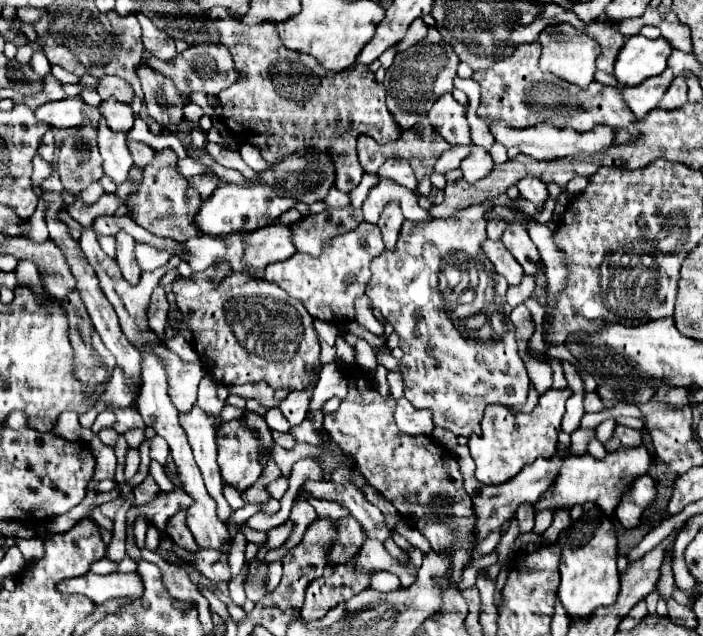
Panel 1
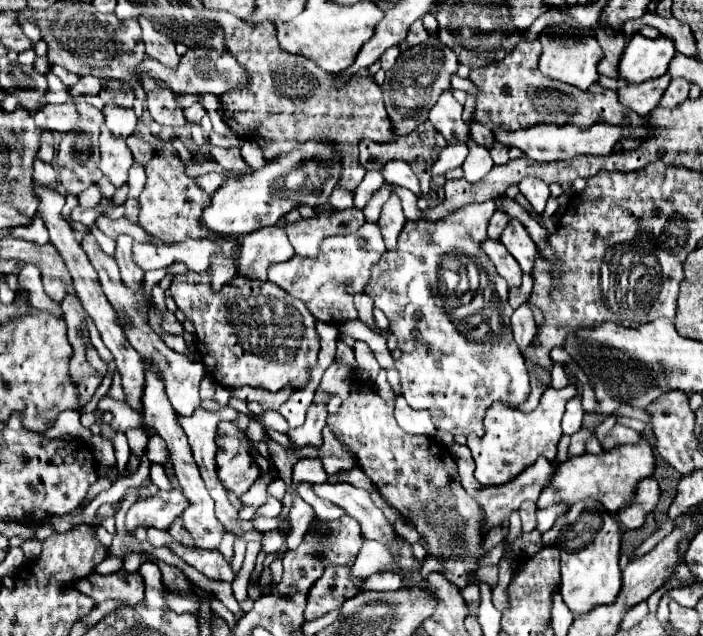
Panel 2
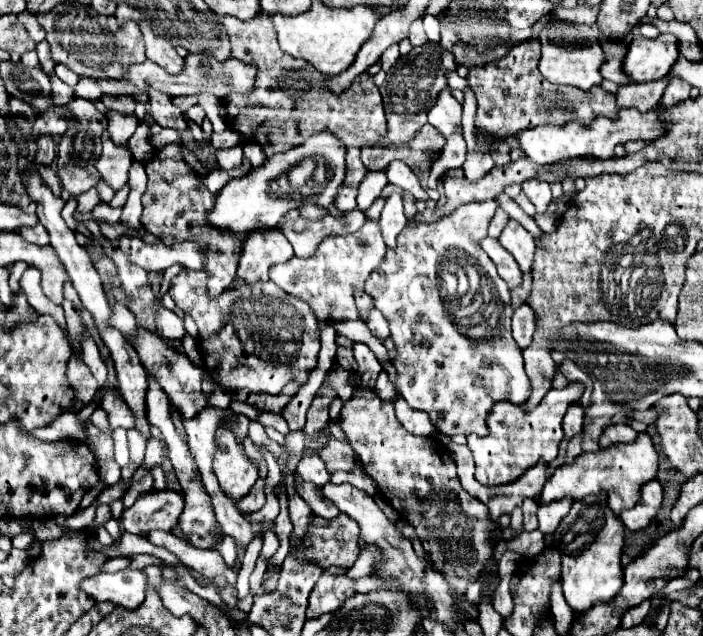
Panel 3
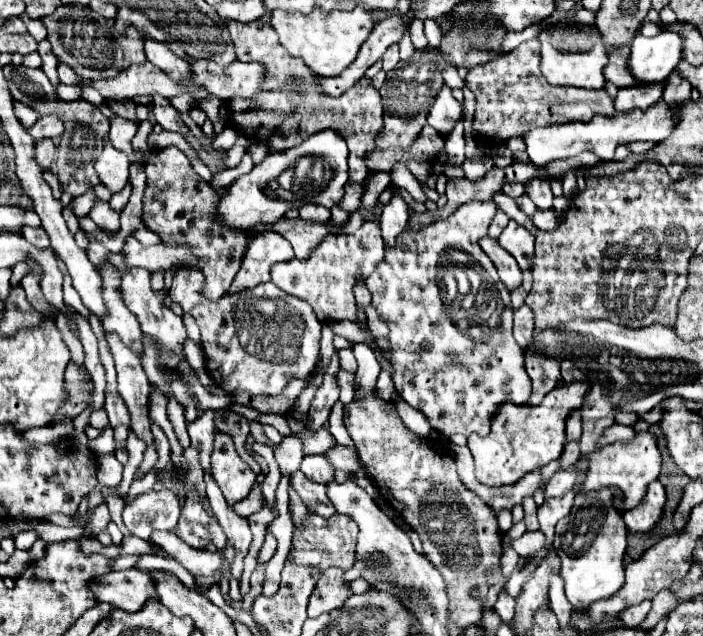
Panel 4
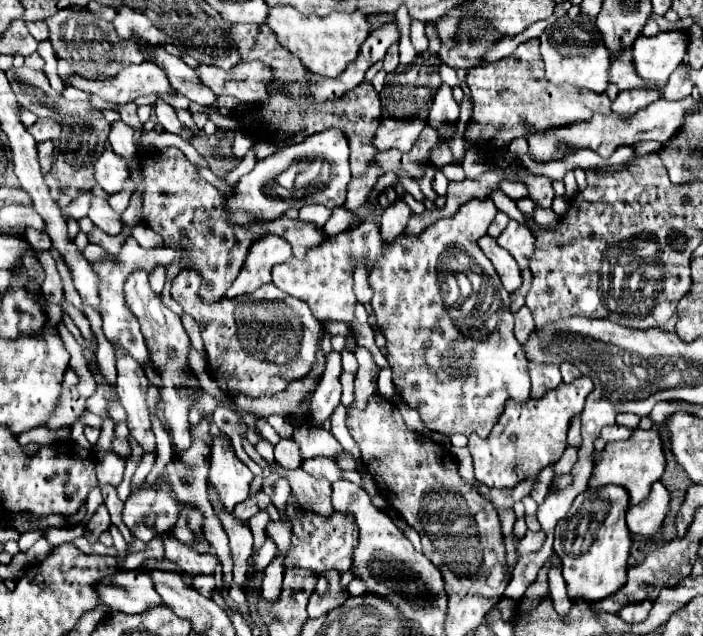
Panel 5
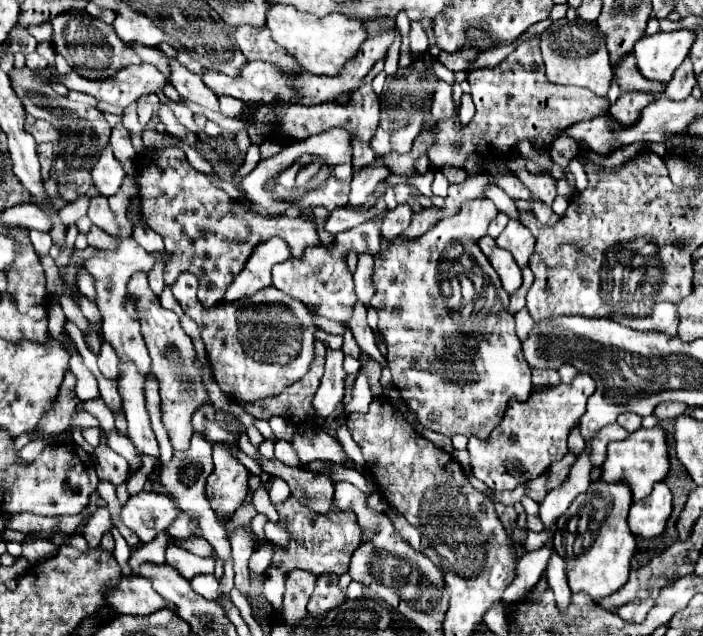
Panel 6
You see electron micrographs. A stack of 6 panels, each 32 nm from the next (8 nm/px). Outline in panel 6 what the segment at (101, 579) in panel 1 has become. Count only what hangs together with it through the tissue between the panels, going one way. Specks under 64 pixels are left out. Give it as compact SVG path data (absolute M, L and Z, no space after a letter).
M120 576L118 584L104 592L108 606L120 614L150 614L158 608L172 608L158 592L152 588L152 582L144 576Z

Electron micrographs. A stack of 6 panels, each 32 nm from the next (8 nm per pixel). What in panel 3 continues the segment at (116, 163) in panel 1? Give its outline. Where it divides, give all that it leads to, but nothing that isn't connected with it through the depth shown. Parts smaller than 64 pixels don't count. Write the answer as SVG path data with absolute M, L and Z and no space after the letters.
M104 130L104 134L102 134L102 154L100 154L100 162L96 162L96 168L102 174L102 178L114 190L120 190L128 182L130 166L132 166L130 150L126 150L126 146L116 144L110 138L110 132Z

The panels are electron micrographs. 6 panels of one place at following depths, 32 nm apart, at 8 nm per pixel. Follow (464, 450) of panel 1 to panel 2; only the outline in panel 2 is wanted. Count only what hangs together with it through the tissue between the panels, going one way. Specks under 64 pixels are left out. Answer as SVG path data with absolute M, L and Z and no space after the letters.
M454 444L454 446L452 446L452 452L454 452L454 458L456 458L456 462L458 462L458 474L460 474L460 478L462 478L464 490L466 490L474 500L478 500L478 504L480 504L480 508L482 508L482 512L484 512L484 534L488 534L492 528L500 526L506 518L510 518L510 512L518 510L524 500L536 502L538 496L542 494L542 490L550 484L550 480L552 480L556 468L558 468L554 462L536 460L536 464L524 468L524 472L520 472L520 476L516 476L516 480L510 480L508 484L500 484L500 486L484 486L484 484L480 484L480 482L474 478L474 460L472 460L472 454L470 454L468 446Z

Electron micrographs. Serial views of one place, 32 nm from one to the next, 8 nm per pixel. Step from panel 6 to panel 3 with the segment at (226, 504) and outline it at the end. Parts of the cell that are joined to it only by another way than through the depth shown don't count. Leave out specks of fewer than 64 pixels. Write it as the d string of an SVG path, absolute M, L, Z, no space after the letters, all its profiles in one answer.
M224 422L216 432L216 454L214 454L214 472L222 490L240 500L258 478L256 466L244 454L244 444L236 440L232 428Z

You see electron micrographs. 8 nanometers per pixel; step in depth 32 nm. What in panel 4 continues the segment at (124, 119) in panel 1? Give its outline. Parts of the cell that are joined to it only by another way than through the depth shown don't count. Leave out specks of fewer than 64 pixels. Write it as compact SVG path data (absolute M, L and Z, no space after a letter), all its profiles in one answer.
M114 116L112 118L112 124L110 124L110 134L108 134L108 138L112 140L112 144L116 146L116 148L120 148L122 152L126 152L128 156L132 154L132 144L130 144L130 140L132 140L132 136L136 134L136 122L132 122L132 120L126 120L126 118L122 118L122 116Z

